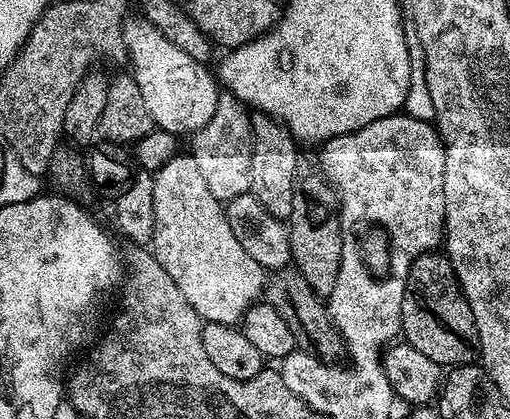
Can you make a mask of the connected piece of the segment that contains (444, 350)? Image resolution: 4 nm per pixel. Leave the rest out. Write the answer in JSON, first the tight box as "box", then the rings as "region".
{"box":[402,250,479,366],"region":[[[439,250],[422,252],[418,258],[410,261],[407,270],[407,285],[403,299],[403,330],[402,339],[411,344],[425,358],[437,362],[440,366],[458,366],[461,364],[479,364],[479,335],[477,322],[473,318],[473,310],[469,310],[469,302],[463,293],[463,287],[451,265],[451,259]]]}

